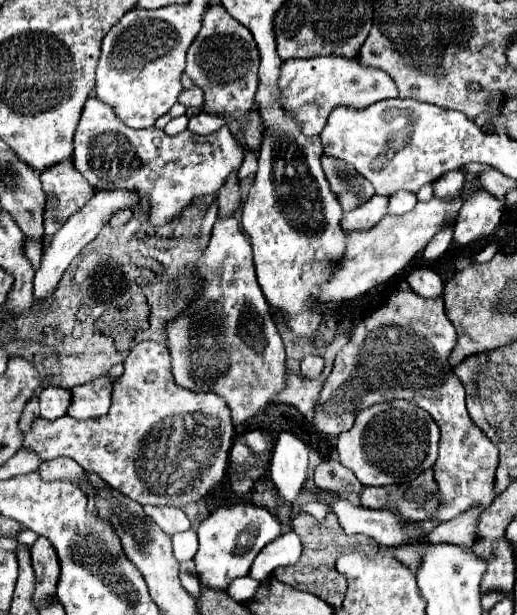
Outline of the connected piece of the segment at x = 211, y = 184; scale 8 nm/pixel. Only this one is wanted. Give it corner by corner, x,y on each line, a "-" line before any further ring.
89,98
83,110
83,116
79,120
79,126
75,130
75,152
73,152
73,164
75,168
87,178
87,182
95,190
129,190
139,196
139,208
145,210
147,222
151,228
159,228
179,216
185,206
189,206
199,196
217,194
225,180
241,168
243,162
243,148
235,142
229,128
223,126
217,132
209,136
195,134
191,130
183,130
177,136
167,136
159,128
147,128
147,130
135,130
127,128
125,124
117,122
117,116
109,106
99,102
97,98

